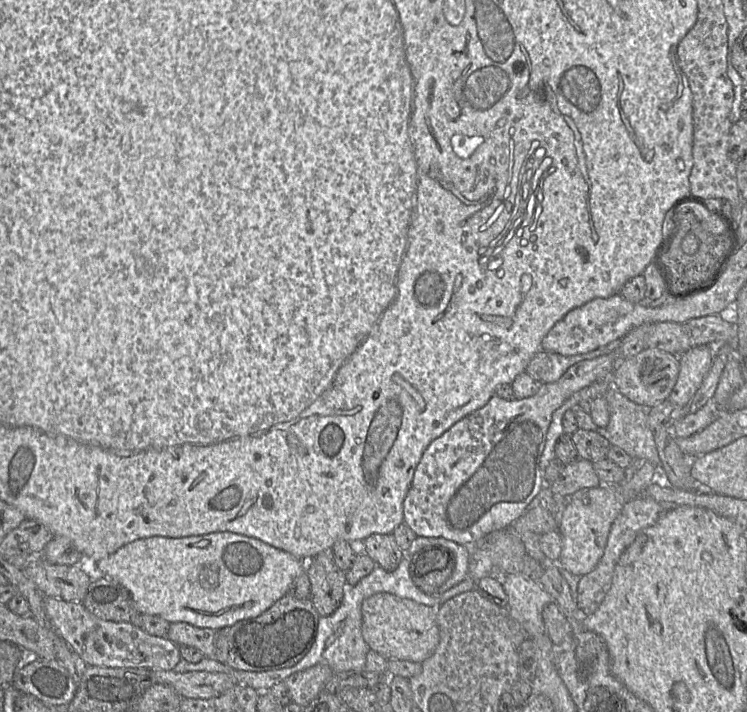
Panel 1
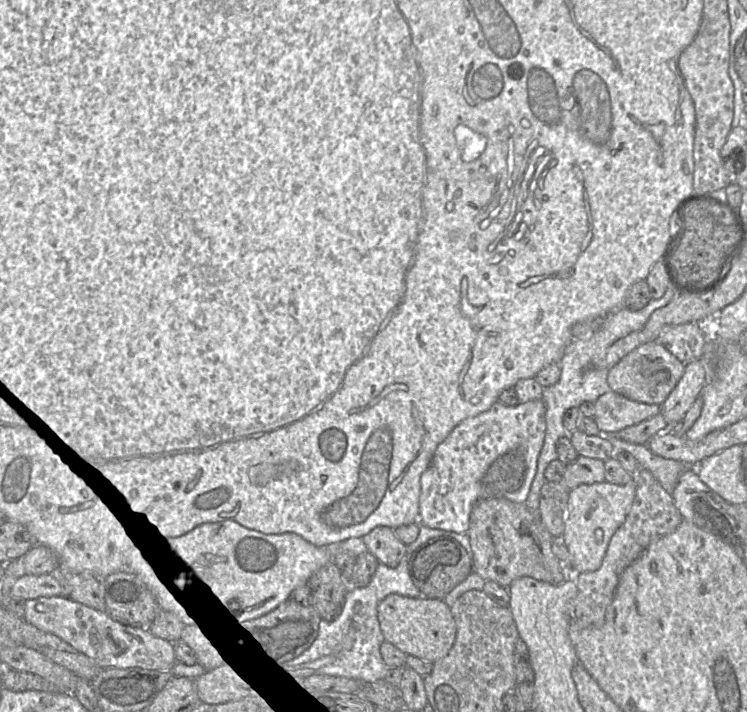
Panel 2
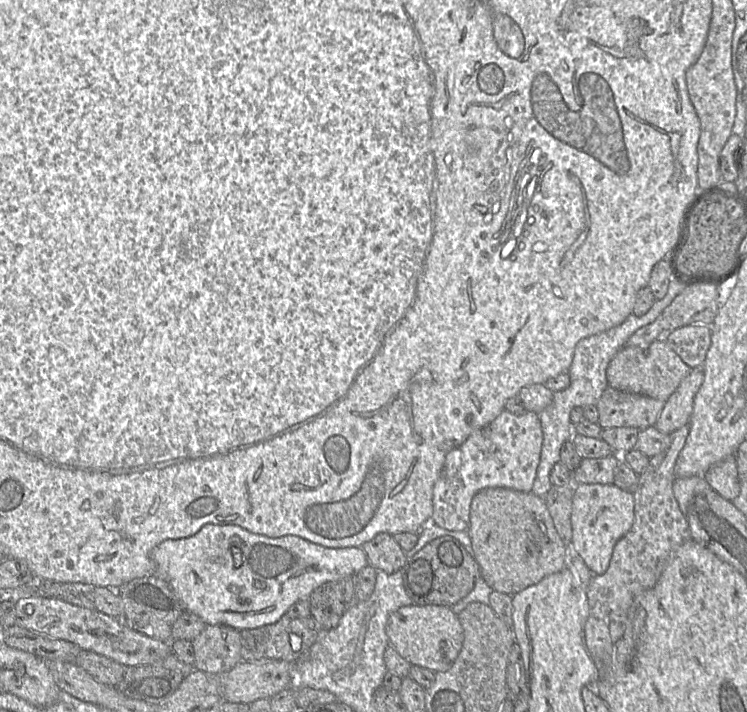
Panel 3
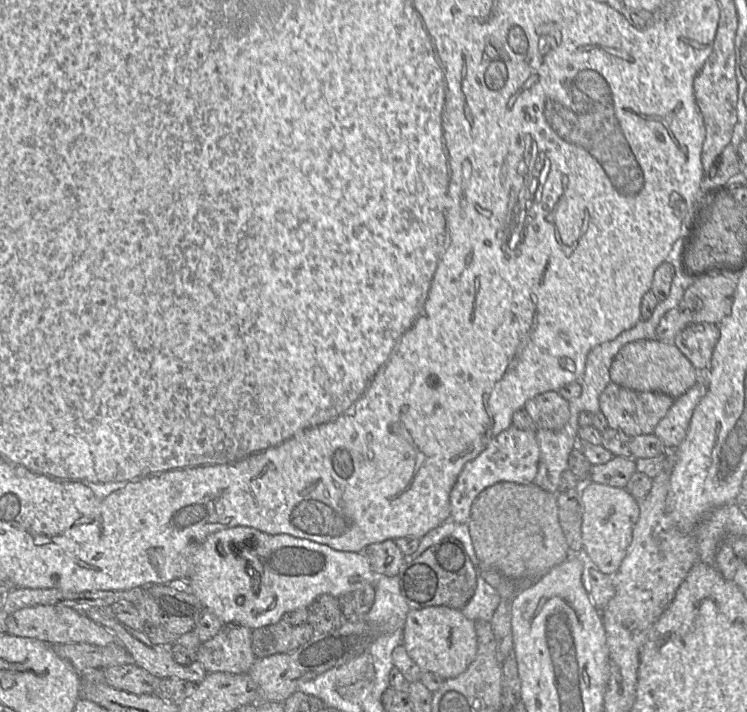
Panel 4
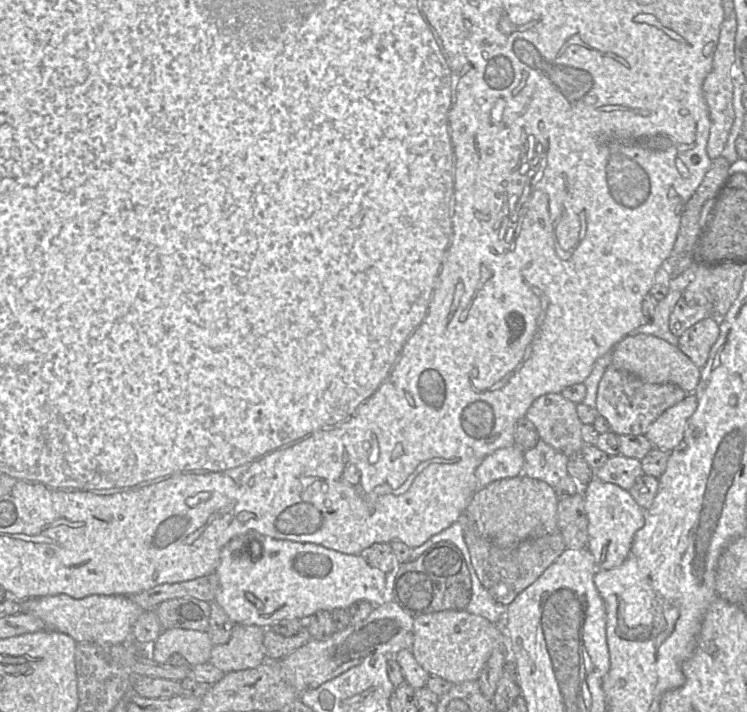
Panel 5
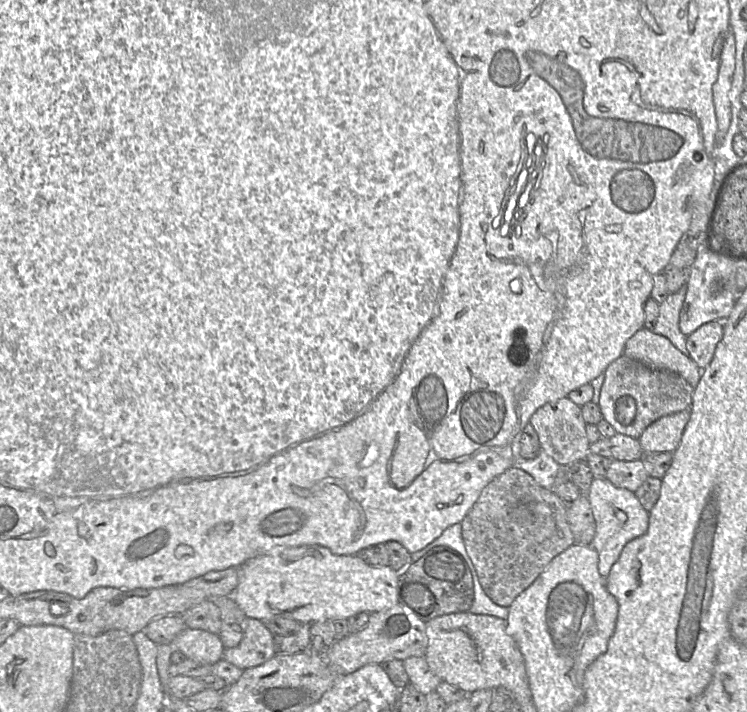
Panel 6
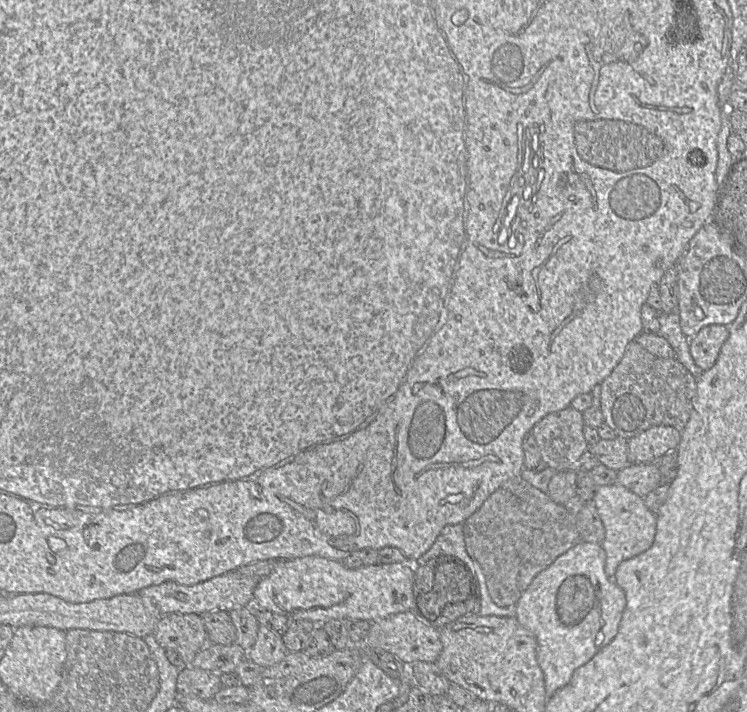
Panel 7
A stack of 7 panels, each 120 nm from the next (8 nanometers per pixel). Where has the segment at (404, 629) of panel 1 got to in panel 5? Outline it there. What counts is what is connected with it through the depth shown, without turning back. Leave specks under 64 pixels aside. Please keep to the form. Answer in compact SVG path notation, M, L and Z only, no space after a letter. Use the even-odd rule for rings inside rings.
M444 610L420 615L413 621L413 644L411 651L418 664L430 675L440 677L452 684L478 680L492 650L505 644L505 632L499 623L491 623L486 618L466 610Z

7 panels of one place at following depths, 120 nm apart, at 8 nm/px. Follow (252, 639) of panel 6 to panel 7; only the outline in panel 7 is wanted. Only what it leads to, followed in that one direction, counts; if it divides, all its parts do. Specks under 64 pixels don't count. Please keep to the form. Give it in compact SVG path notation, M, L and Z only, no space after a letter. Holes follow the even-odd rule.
M259 625L256 642L246 651L246 659L266 668L279 663L287 654L282 635Z

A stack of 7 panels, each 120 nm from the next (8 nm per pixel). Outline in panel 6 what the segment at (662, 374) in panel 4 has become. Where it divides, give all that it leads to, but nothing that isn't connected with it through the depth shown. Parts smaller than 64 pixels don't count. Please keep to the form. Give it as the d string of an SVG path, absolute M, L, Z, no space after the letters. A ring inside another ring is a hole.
M644 327L626 342L623 354L655 369L676 373L693 388L699 383L702 369L690 356L683 354L666 337Z

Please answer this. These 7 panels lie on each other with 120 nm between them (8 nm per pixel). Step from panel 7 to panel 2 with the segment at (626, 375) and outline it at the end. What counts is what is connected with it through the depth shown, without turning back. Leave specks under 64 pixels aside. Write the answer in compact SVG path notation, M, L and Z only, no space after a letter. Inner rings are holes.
M611 390L594 402L592 419L601 433L615 434L659 414L660 410L660 405L636 402Z

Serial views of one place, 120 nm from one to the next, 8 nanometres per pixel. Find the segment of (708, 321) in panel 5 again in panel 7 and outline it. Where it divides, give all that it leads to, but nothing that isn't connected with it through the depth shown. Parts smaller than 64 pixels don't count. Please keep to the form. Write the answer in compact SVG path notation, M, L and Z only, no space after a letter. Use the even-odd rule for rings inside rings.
M712 324L703 327L693 338L689 338L690 353L696 365L703 371L712 368L728 336L725 325Z

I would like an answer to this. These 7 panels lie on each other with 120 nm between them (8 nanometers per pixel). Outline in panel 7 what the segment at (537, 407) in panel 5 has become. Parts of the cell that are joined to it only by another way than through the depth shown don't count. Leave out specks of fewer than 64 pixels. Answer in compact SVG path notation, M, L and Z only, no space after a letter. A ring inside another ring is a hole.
M572 406L549 413L536 423L531 433L539 447L541 463L555 471L577 471L580 469L580 457L588 448L583 432L584 425L582 413Z

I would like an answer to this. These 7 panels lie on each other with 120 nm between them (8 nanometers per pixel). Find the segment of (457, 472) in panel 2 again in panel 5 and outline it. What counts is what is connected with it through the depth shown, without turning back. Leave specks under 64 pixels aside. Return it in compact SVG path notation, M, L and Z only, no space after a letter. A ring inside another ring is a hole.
M516 445L496 450L486 456L475 470L477 489L503 478L521 475L524 463L524 451Z

